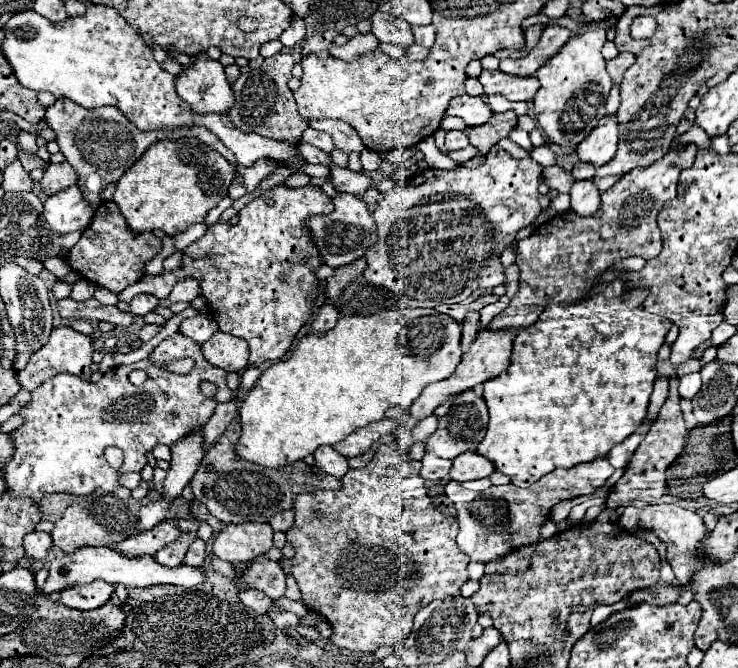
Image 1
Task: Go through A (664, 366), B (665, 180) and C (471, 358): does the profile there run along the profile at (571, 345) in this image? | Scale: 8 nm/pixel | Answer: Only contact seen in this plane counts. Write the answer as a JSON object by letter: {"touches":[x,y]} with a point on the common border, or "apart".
{"A":{"touches":[656,359]},"B":{"touches":[543,310]},"C":{"touches":[508,361]}}

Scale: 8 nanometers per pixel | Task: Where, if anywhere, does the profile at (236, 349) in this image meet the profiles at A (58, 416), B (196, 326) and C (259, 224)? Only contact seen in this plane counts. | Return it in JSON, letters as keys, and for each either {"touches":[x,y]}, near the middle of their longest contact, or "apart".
{"A":{"touches":[209,362]},"B":{"touches":[210,337]},"C":{"touches":[243,339]}}

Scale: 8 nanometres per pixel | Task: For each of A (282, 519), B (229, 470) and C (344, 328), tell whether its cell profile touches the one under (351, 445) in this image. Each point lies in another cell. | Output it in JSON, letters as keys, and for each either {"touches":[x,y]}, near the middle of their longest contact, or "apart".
{"A":"apart","B":"apart","C":{"touches":[356,429]}}

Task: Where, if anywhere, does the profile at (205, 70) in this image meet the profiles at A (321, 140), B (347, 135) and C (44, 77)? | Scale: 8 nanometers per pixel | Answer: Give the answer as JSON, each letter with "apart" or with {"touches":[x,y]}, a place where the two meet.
{"A":"apart","B":"apart","C":{"touches":[188,103]}}

